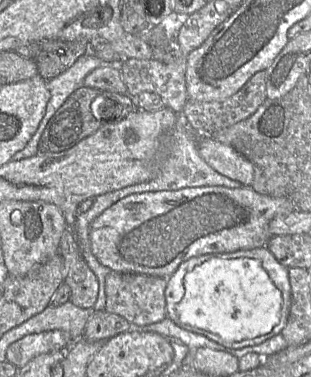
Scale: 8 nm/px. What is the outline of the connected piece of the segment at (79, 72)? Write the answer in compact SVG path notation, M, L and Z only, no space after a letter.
M89 51L78 58L78 60L73 64L72 67L58 75L57 77L46 81L46 86L48 90L50 91L50 99L47 103L45 114L43 118L44 120L47 120L44 127L47 126L49 120L52 118L52 116L56 113L56 111L61 107L61 105L65 102L65 100L78 88L84 86L83 82L85 77L94 69L100 67L100 66L106 66L106 63L90 53Z

